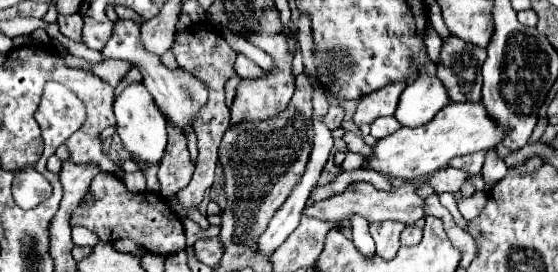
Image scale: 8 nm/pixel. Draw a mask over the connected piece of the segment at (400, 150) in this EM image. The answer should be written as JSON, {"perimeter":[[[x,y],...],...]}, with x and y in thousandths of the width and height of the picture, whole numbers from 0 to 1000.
{"perimeter":[[[801,382],[776,449],[751,471],[715,471],[711,485],[679,507],[668,537],[665,581],[654,588],[651,618],[679,632],[686,647],[744,662],[769,647],[790,618],[801,618],[815,574],[848,566],[858,551],[876,551],[901,515],[905,478],[894,471],[869,412],[866,382]]]}

